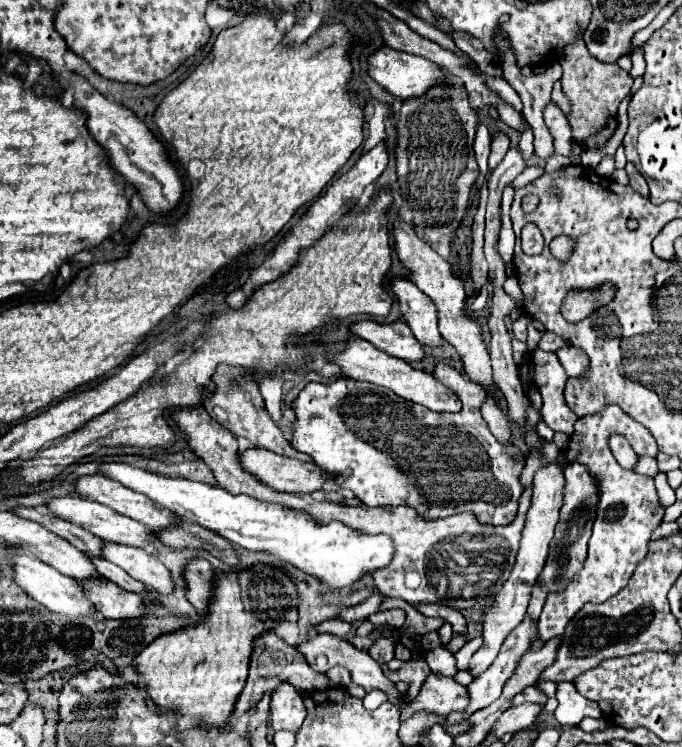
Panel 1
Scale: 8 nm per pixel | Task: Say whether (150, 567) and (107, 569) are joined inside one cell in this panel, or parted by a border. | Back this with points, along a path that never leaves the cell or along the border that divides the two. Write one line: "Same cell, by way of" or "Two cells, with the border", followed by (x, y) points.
Two cells, with the border (103, 557), (117, 564), (124, 572), (128, 573), (128, 576), (145, 584), (147, 589)

